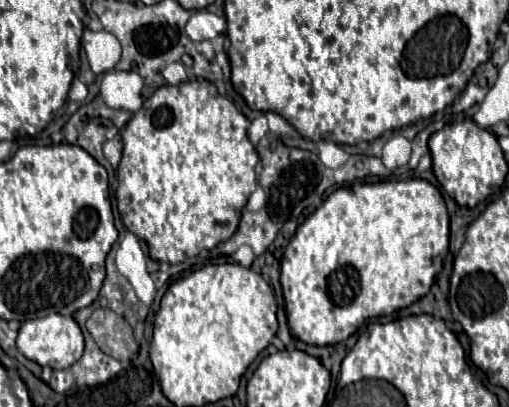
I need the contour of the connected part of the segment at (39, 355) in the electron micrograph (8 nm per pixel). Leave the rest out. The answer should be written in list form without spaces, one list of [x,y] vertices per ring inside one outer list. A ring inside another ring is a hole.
[[[51,314],[45,318],[35,318],[35,320],[25,320],[19,328],[17,336],[17,350],[37,362],[39,366],[51,366],[53,370],[59,368],[69,368],[73,366],[85,350],[85,340],[79,324],[73,320],[73,316],[61,316],[61,314]]]

